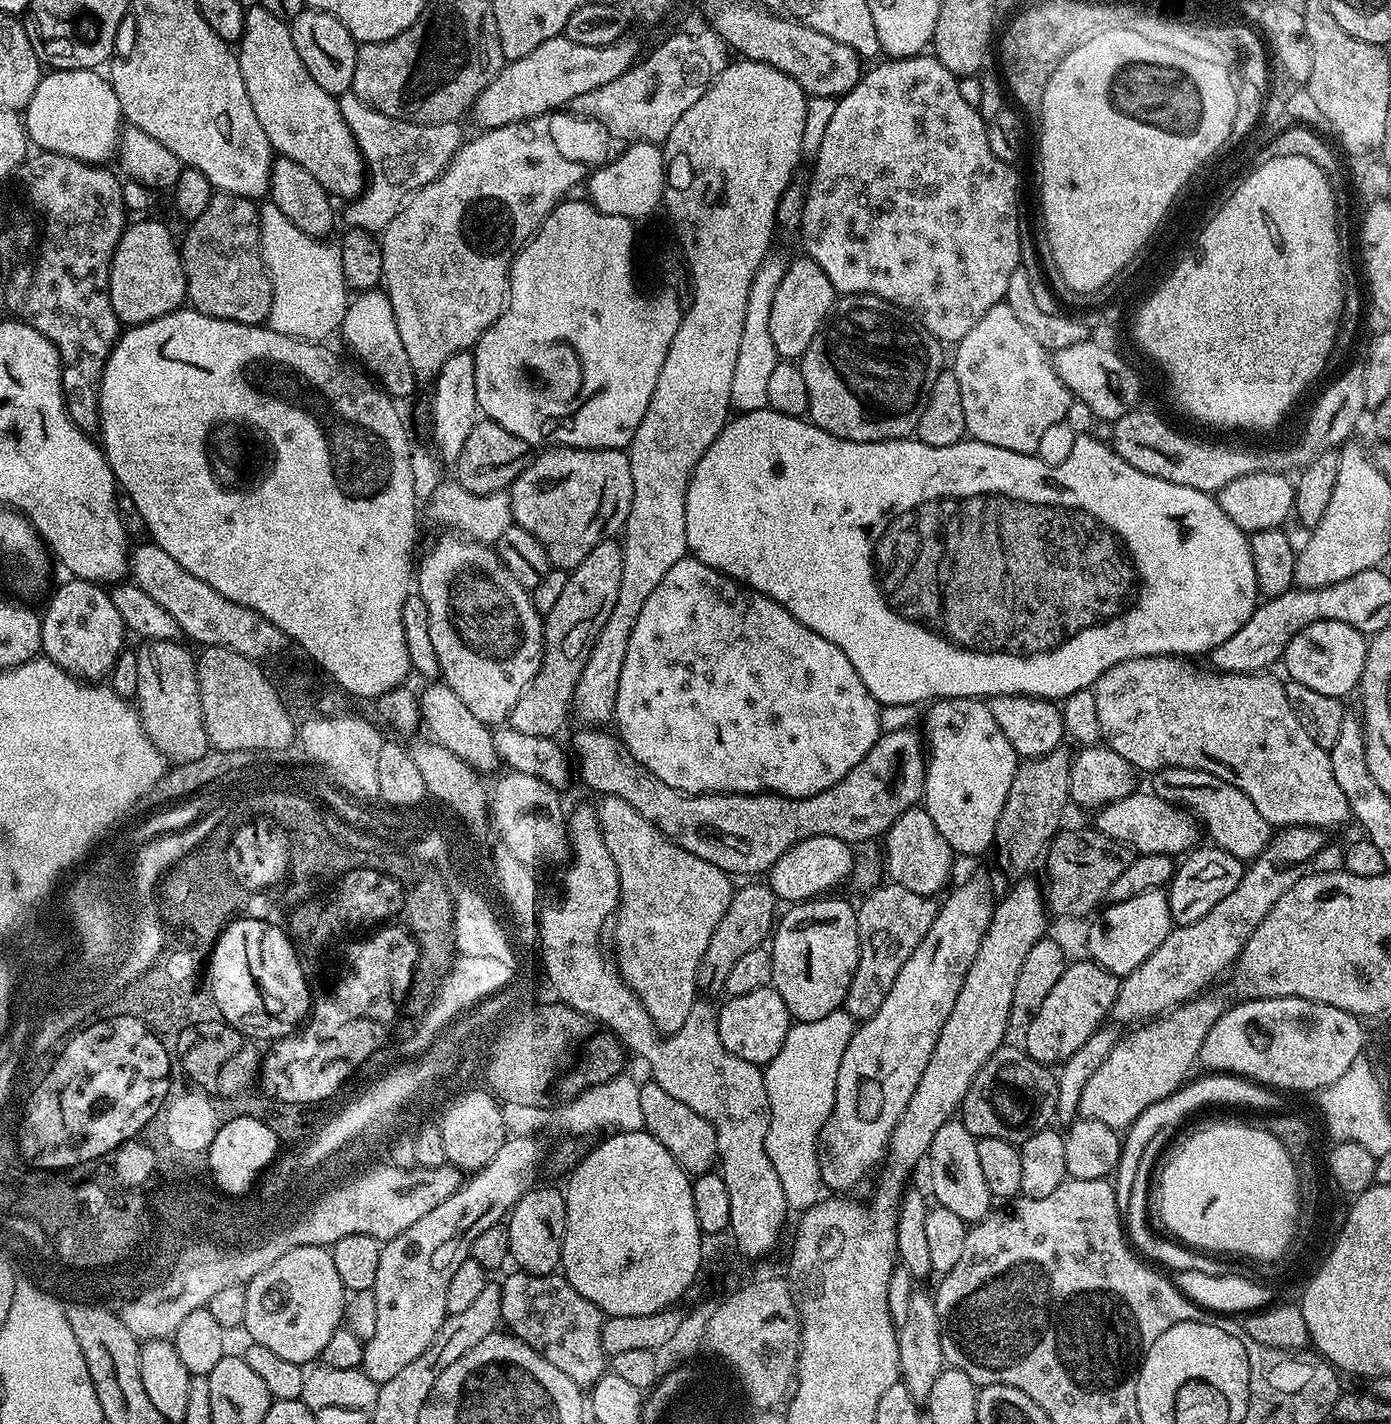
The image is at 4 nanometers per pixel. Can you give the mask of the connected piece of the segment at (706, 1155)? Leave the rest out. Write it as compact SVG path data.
M655 1082L640 1084L640 1097L642 1098L643 1131L650 1133L681 1166L689 1177L695 1178L703 1172L713 1171L718 1164L718 1142L714 1126L702 1114L696 1114L686 1102L678 1102L671 1094L666 1094L662 1086Z

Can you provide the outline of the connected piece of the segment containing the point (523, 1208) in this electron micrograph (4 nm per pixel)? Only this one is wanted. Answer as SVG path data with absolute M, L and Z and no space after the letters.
M540 1187L529 1188L506 1217L510 1238L508 1254L511 1263L519 1271L529 1272L535 1276L550 1276L560 1268L562 1242L566 1230L566 1202L559 1187L557 1189Z

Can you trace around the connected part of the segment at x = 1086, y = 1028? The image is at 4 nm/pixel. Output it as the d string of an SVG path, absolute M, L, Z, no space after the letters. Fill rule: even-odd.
M1083 958L1077 964L1069 963L1062 978L1054 982L1054 990L1046 994L1042 1010L1023 1029L1022 1047L1030 1058L1039 1064L1059 1065L1068 1060L1086 1038L1090 1038L1109 1019L1116 995L1120 989L1120 980L1104 968L1093 964L1091 959Z

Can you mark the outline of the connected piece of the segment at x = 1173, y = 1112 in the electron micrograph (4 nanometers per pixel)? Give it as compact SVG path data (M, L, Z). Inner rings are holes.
M1203 1074L1189 1079L1174 1094L1162 1098L1160 1102L1154 1102L1152 1106L1146 1106L1138 1118L1123 1133L1120 1145L1120 1161L1114 1173L1114 1187L1116 1189L1116 1201L1118 1206L1124 1210L1129 1201L1130 1186L1133 1185L1134 1170L1141 1161L1142 1150L1149 1144L1150 1138L1161 1130L1162 1127L1179 1125L1179 1120L1187 1118L1191 1112L1204 1108L1207 1104L1245 1104L1244 1108L1251 1110L1255 1105L1273 1105L1281 1095L1279 1091L1273 1090L1267 1084L1259 1084L1257 1080L1247 1080L1244 1076L1233 1076L1231 1074Z

